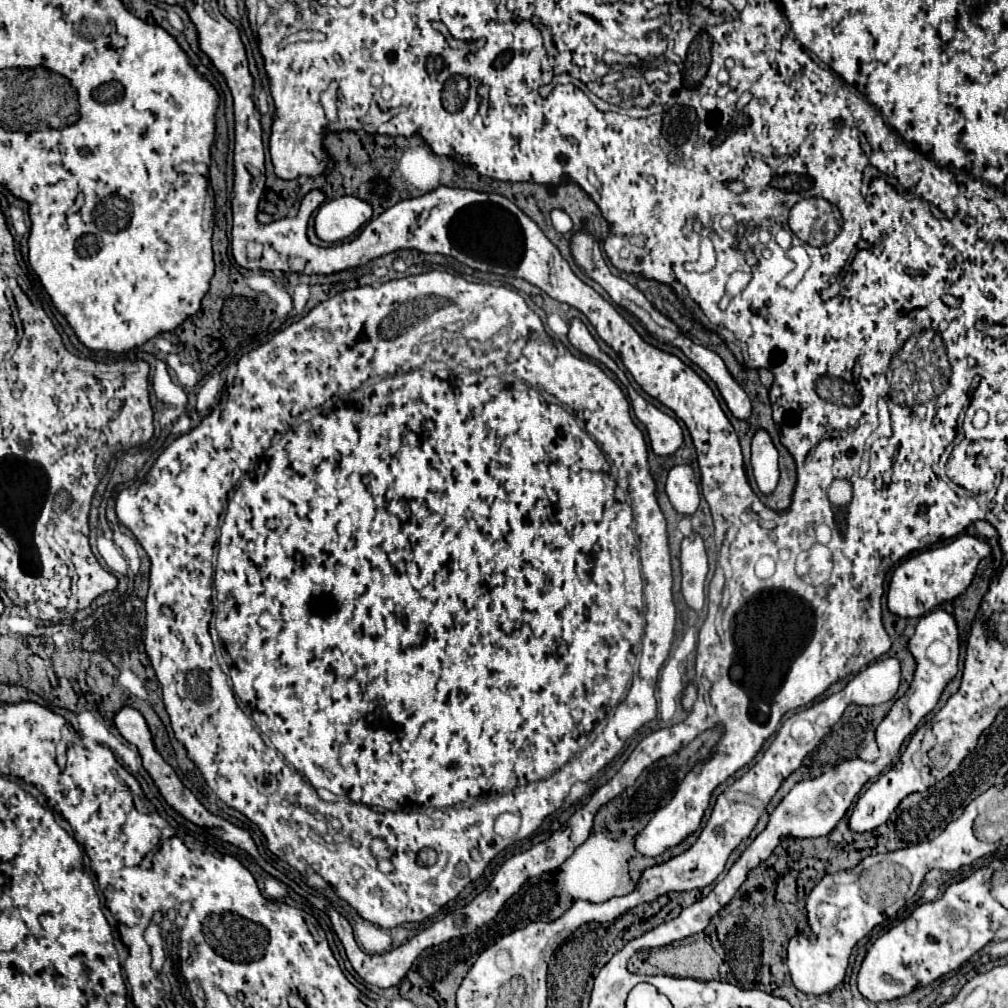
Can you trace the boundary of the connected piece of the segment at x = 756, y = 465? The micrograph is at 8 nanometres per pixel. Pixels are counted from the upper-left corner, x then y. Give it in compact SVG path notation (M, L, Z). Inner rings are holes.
M757 432L751 444L751 466L759 490L769 496L777 488L780 471L777 466L777 450L767 432Z

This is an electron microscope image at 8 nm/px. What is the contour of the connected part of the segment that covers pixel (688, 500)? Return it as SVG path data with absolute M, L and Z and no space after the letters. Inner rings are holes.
M689 464L673 466L667 476L665 492L669 496L669 502L679 514L691 516L699 508L699 488L695 480L695 472Z

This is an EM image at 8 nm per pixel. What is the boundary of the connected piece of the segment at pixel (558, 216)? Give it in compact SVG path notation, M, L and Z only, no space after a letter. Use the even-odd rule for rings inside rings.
M554 209L550 213L550 218L557 232L569 232L569 230L573 228L573 222L571 222L571 218L569 218L569 214L565 214L563 210Z

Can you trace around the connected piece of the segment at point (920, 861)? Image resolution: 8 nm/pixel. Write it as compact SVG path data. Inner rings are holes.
M969 804L957 820L953 820L937 838L919 844L917 848L903 848L895 852L867 856L853 870L843 870L837 874L825 876L807 898L807 924L815 934L815 940L809 940L805 934L797 934L789 942L787 964L797 990L805 994L825 994L831 992L847 972L849 956L853 946L867 936L877 924L887 916L895 916L899 906L911 898L927 870L941 868L953 872L961 866L971 864L973 860L995 852L997 844L981 842L973 832L973 820L977 816L975 804Z

